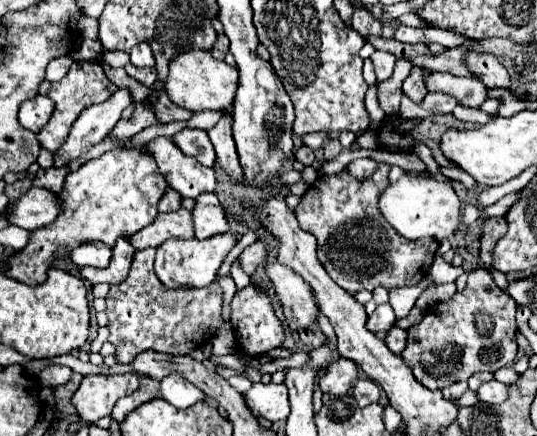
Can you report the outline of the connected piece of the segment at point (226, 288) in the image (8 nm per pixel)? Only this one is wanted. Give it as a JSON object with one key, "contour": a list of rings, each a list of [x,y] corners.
{"contour":[[[226,275],[226,277],[218,279],[218,285],[224,291],[224,319],[228,321],[228,317],[230,317],[230,301],[232,301],[232,297],[236,293],[236,283],[234,283],[234,279],[230,275]]]}

